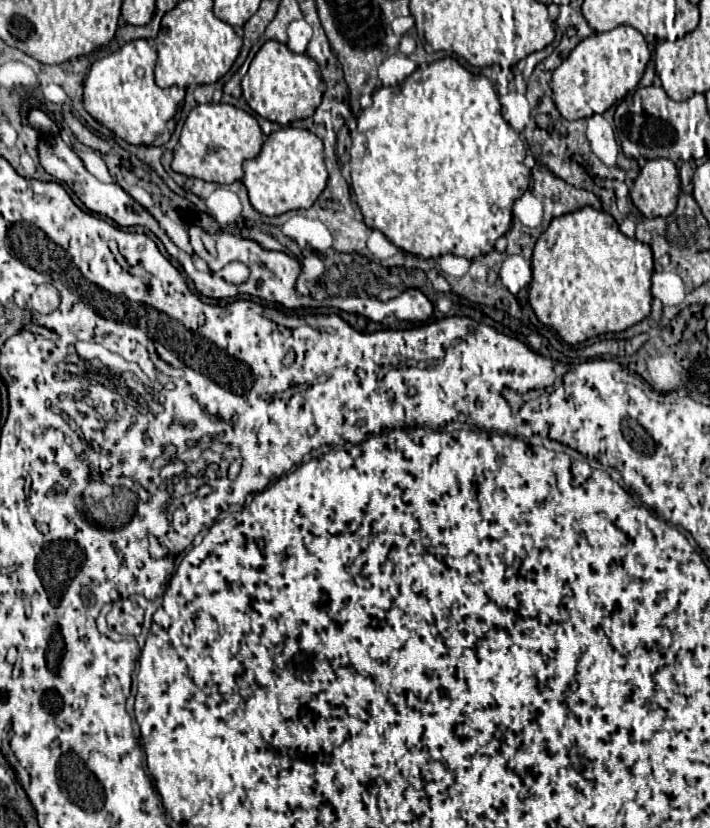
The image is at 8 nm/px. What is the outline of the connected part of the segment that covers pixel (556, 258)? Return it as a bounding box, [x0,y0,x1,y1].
[528,206,654,346]

